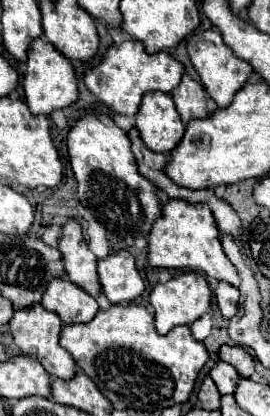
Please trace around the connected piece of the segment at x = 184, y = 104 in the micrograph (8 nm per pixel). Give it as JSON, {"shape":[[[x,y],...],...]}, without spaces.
{"shape":[[[185,75],[181,85],[173,89],[171,97],[185,123],[189,123],[191,119],[205,119],[209,115],[205,105],[205,89],[201,83],[193,81],[189,75]]]}

